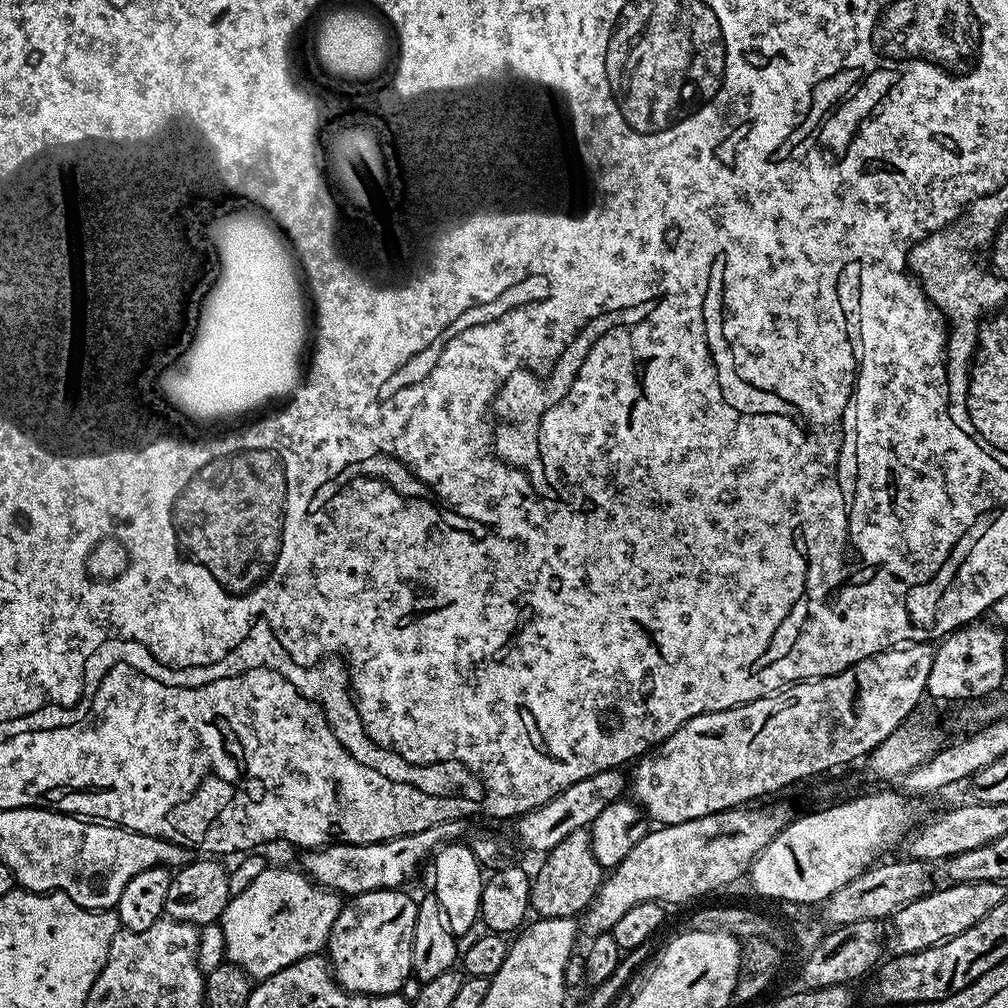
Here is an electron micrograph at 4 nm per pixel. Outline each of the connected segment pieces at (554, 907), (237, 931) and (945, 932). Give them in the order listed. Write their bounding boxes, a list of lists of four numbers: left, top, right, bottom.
[[531,828,602,920],[219,866,342,982],[886,882,990,956]]

